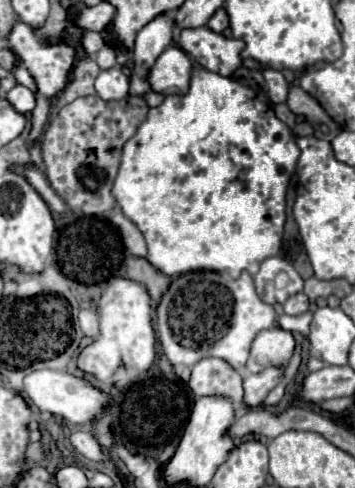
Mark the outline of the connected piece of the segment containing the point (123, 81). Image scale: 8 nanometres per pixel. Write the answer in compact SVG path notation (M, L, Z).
M119 66L103 70L95 80L95 90L103 100L123 100L129 96L129 78Z

